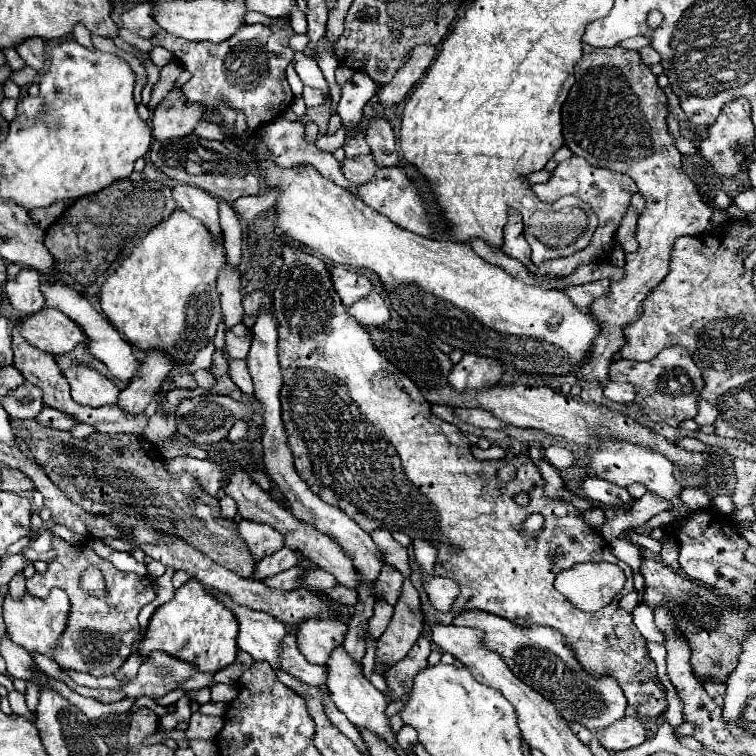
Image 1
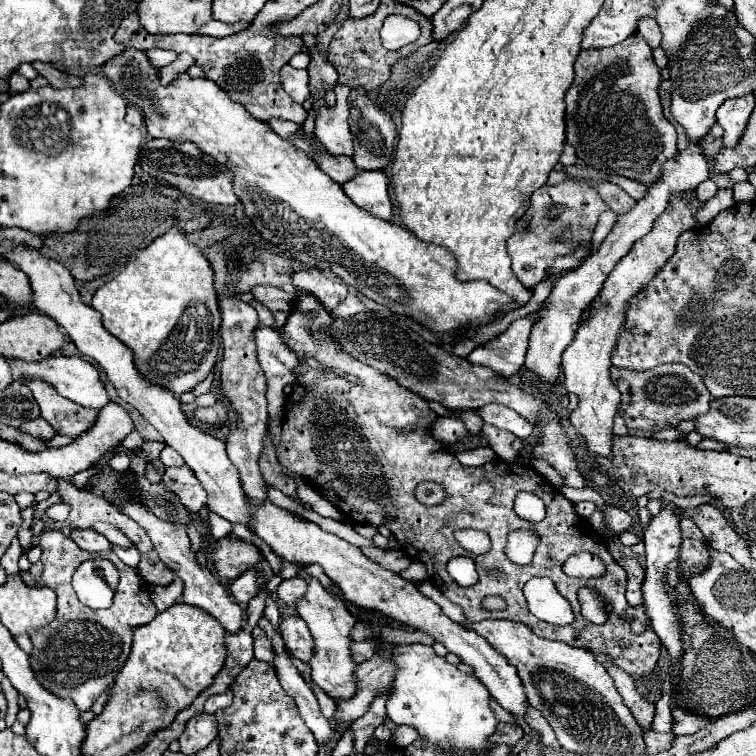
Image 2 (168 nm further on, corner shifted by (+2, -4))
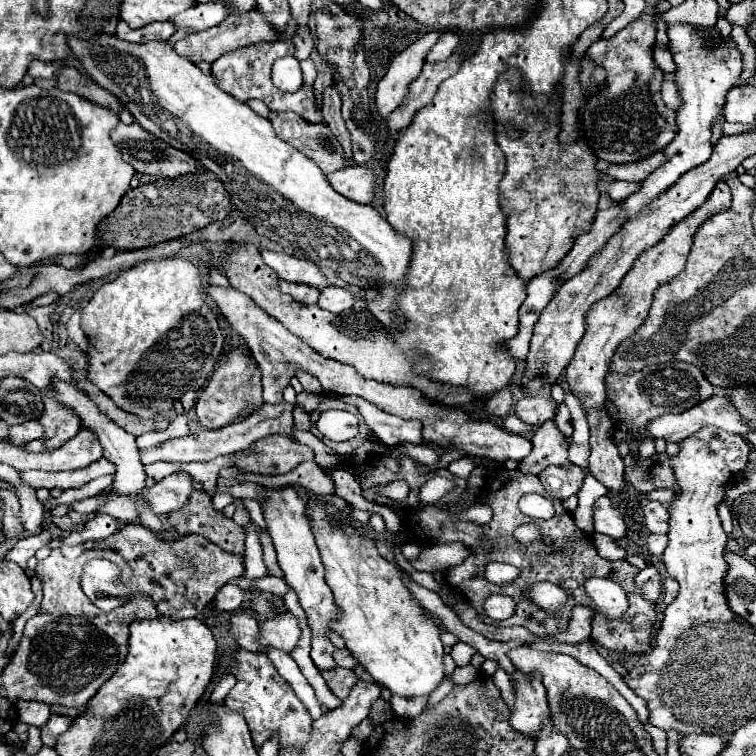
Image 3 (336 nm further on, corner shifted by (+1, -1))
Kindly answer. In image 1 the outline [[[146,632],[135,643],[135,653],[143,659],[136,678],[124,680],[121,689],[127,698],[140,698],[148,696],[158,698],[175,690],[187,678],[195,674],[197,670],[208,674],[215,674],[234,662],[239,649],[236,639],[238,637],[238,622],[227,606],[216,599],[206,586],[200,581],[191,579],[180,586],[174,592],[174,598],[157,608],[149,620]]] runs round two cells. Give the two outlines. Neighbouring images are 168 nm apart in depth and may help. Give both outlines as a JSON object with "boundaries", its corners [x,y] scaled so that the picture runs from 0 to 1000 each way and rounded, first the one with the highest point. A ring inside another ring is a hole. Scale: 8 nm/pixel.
{"boundaries":[[[[253,766],[233,779],[230,791],[212,802],[212,804],[208,804],[197,821],[193,836],[179,851],[177,862],[184,865],[188,872],[194,870],[205,861],[218,862],[229,870],[235,870],[235,873],[254,878],[265,889],[284,892],[290,886],[300,884],[303,878],[307,878],[316,861],[312,851],[315,843],[315,823],[312,816],[308,815],[300,802],[296,802],[294,796],[280,787],[276,779],[272,779],[272,775],[269,775],[259,766]]],[[[205,861],[189,872],[180,897],[164,899],[160,911],[168,923],[196,921],[209,923],[231,913],[261,885],[254,878],[229,870],[218,862]]]]}

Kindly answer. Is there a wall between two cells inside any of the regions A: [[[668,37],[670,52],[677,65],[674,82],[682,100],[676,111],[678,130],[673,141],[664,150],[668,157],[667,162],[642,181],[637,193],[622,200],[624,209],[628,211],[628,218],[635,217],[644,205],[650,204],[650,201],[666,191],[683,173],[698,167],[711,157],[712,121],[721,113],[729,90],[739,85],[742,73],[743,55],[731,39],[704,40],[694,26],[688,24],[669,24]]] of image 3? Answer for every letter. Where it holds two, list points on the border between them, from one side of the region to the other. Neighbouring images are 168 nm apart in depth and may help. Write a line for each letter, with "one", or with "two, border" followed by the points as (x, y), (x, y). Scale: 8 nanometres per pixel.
A: one

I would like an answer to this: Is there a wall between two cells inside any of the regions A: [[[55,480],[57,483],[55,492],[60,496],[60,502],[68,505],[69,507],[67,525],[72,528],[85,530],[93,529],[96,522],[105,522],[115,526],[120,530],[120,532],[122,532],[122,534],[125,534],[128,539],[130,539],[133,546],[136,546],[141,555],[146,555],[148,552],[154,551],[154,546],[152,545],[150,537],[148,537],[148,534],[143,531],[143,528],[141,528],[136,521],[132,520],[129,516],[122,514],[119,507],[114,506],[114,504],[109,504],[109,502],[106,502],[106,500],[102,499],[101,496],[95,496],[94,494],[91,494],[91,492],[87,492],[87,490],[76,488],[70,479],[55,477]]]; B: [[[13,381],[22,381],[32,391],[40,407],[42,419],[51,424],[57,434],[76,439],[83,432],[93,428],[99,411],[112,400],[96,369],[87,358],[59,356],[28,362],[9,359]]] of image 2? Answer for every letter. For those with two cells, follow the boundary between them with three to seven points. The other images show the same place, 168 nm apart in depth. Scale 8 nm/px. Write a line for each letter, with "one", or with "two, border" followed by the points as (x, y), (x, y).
A: one
B: two, border (21, 380), (24, 376), (39, 377), (49, 383), (63, 397), (98, 411)

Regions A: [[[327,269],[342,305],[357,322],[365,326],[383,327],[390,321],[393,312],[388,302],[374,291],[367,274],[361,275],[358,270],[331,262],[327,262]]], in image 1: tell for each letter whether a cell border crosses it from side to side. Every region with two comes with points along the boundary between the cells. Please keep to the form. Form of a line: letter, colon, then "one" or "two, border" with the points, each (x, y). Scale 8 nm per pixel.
A: two, border (373, 291), (359, 299), (346, 307)

